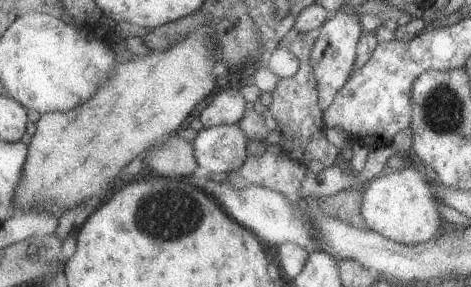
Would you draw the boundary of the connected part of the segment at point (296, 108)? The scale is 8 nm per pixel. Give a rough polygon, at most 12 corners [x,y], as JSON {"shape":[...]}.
{"shape":[[291,30],[275,47],[299,70],[280,79],[267,113],[279,147],[307,165],[332,167],[309,54],[309,32]]}

